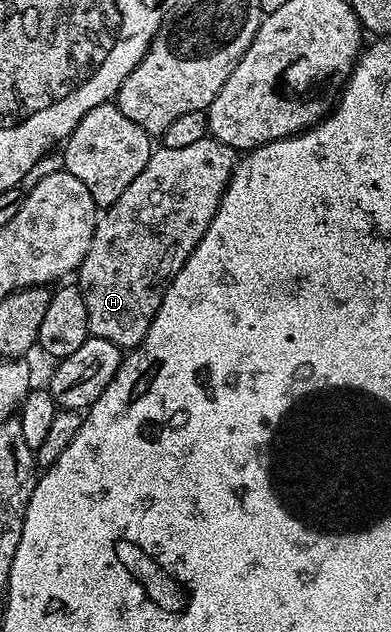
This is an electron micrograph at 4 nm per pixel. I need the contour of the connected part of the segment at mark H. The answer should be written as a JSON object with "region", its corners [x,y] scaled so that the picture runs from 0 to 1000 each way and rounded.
{"region":[[[542,215],[506,220],[506,226],[494,226],[478,233],[435,233],[432,236],[417,233],[402,234],[384,245],[373,264],[363,264],[363,271],[353,271],[353,283],[343,283],[343,290],[332,290],[332,296],[322,296],[322,302],[312,302],[312,309],[302,309],[297,320],[274,326],[274,329],[248,342],[246,364],[230,378],[230,397],[220,397],[220,410],[210,410],[210,416],[199,427],[199,449],[210,460],[210,467],[220,473],[225,525],[233,532],[248,533],[251,536],[281,536],[281,543],[292,543],[312,555],[335,555],[363,543],[373,524],[384,524],[384,511],[394,505],[394,498],[414,479],[419,459],[427,457],[432,445],[445,441],[445,435],[455,435],[455,429],[465,429],[476,410],[486,410],[496,391],[506,391],[517,372],[527,372],[527,359],[537,359],[547,340],[563,331],[563,316],[578,302],[583,285],[593,280],[593,272],[604,267],[606,253],[609,242],[601,236],[591,236],[588,231],[552,223]]]}

